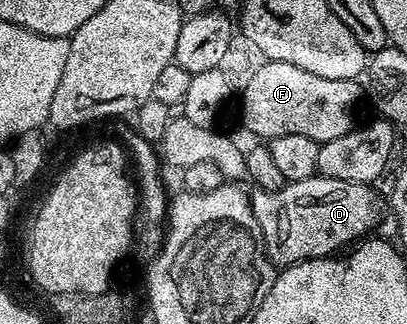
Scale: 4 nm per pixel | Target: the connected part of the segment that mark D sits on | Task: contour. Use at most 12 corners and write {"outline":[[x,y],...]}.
{"outline":[[368,183],[254,190],[274,268],[333,257],[377,223]]}

